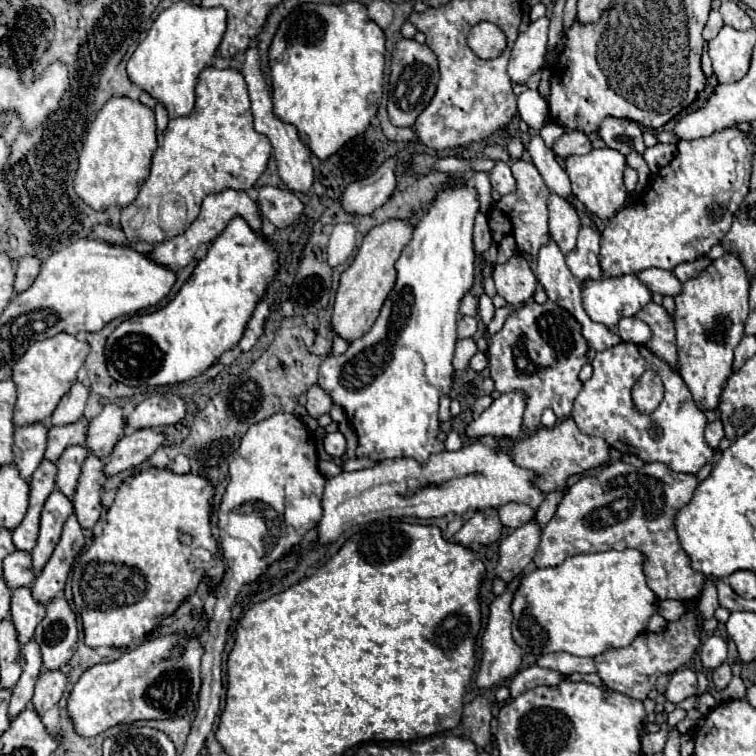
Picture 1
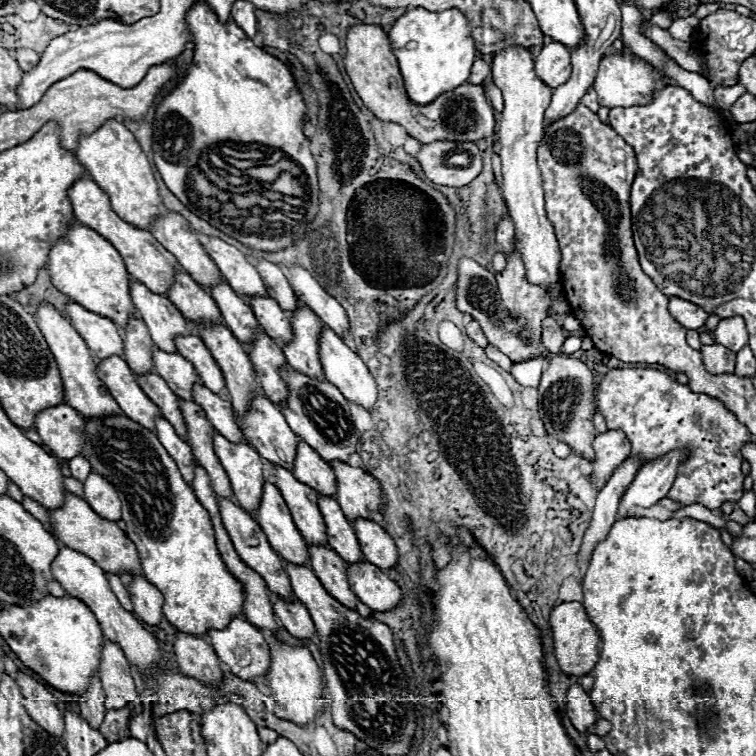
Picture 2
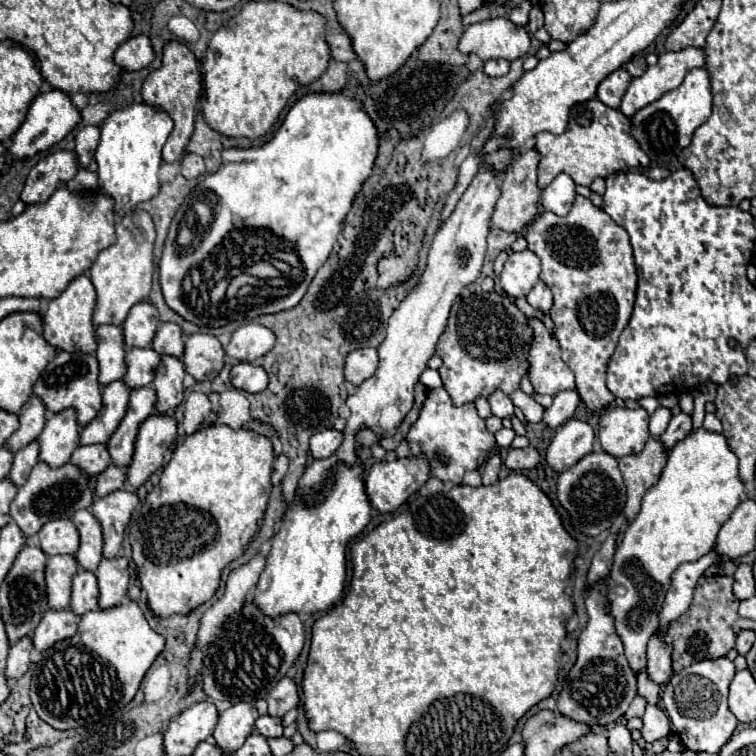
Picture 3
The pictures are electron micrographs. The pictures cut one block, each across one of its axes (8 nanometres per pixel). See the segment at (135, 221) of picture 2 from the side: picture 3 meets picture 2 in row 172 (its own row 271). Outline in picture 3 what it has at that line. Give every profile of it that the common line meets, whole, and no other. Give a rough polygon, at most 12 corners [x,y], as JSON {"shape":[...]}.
{"shape":[[128,212],[88,276],[94,324],[122,324],[148,298],[156,230]]}

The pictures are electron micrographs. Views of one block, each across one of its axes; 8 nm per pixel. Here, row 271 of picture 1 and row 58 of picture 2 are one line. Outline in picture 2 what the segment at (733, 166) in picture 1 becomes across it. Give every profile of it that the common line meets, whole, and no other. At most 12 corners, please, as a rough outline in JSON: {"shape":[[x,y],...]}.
{"shape":[[626,46],[594,80],[600,106],[648,104],[666,78]]}

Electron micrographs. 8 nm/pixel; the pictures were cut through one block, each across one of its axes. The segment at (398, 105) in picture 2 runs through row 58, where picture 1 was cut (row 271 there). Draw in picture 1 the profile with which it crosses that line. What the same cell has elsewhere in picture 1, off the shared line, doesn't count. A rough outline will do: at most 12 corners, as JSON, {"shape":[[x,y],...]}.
{"shape":[[412,218],[364,236],[340,276],[332,328],[352,342],[372,328],[396,282]]}

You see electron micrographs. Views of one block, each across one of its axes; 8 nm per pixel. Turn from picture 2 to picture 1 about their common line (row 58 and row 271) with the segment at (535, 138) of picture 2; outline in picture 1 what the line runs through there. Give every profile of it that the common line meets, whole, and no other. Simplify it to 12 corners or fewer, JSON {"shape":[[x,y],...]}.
{"shape":[[512,254],[496,264],[498,294],[514,308],[534,296],[538,284],[528,260]]}

